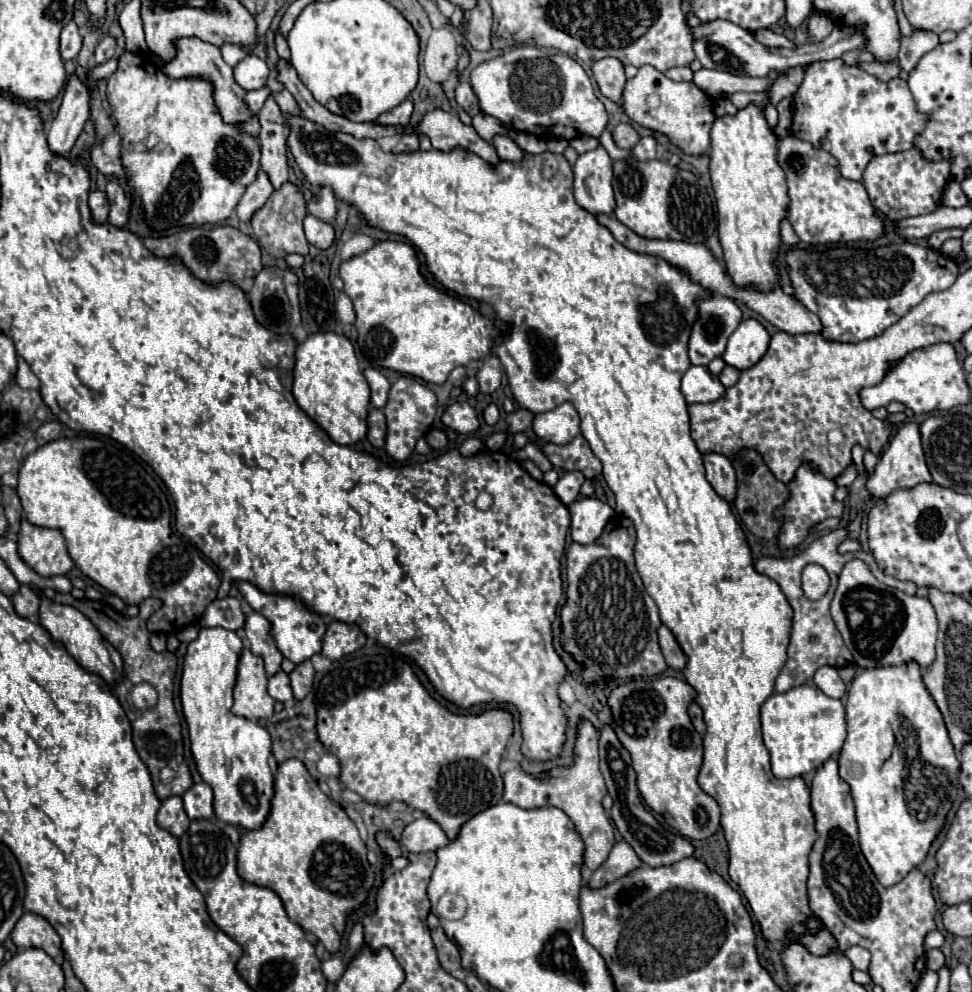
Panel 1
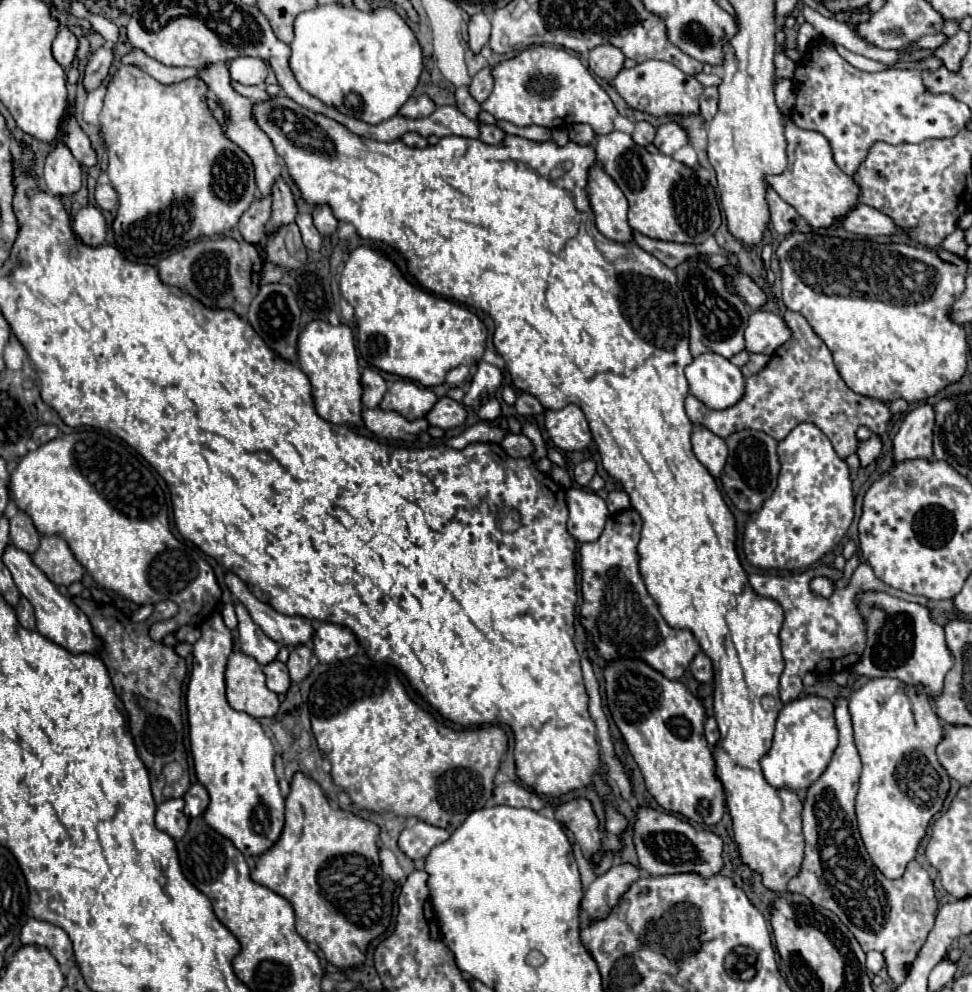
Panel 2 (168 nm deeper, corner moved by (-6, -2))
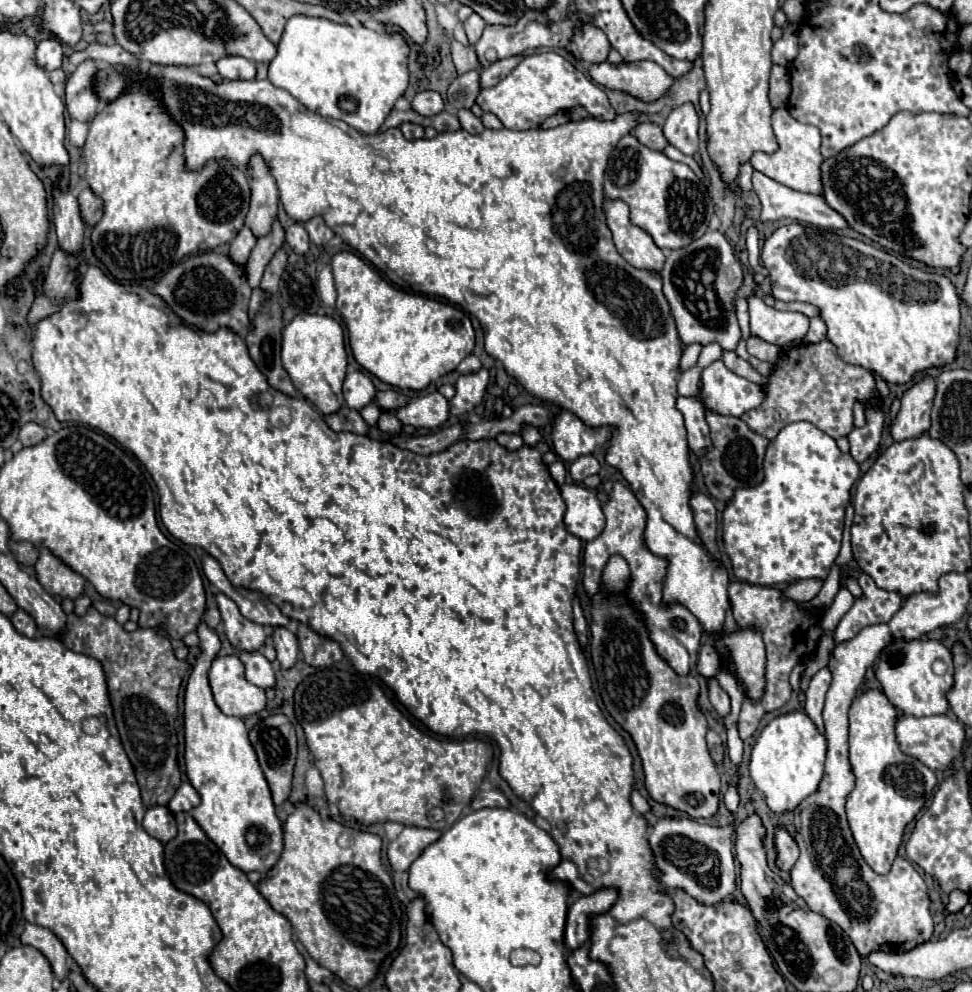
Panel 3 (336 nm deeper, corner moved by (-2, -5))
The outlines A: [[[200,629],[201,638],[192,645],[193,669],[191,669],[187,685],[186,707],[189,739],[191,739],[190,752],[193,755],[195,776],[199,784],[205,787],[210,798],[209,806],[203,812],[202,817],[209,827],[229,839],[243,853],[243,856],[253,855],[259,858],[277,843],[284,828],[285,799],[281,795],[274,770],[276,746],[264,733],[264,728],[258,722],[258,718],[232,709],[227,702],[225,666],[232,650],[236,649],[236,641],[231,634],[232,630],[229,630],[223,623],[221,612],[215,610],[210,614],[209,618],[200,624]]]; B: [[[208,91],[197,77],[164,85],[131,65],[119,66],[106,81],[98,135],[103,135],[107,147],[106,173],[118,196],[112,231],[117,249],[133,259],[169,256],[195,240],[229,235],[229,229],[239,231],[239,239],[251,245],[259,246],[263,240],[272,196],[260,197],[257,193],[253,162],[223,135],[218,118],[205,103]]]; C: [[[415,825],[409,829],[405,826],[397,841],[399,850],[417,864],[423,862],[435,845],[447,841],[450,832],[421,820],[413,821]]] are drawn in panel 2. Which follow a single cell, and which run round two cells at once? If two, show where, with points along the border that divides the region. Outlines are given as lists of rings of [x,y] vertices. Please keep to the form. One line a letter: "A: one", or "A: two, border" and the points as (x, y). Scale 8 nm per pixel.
A: one
B: two, border (257, 193), (253, 201), (242, 213), (236, 229)
C: one

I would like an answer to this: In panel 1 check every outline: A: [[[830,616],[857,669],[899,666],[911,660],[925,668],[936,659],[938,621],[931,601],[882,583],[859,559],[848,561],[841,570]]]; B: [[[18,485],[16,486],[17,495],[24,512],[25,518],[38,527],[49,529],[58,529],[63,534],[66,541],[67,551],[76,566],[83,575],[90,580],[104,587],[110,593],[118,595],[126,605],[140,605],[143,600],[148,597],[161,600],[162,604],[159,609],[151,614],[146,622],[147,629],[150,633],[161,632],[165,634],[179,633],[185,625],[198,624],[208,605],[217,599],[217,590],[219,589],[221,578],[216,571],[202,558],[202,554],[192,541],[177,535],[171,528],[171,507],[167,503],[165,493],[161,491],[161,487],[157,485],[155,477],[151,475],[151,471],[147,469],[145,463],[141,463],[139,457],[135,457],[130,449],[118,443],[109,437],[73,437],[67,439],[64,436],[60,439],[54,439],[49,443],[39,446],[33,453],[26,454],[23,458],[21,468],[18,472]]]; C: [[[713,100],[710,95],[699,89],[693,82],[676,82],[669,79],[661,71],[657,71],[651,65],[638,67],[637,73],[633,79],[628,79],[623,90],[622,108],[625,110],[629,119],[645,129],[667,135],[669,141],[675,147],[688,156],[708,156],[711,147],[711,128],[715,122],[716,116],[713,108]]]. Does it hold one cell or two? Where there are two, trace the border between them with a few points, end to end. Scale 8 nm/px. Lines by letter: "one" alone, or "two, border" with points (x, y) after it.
A: one
B: one
C: one

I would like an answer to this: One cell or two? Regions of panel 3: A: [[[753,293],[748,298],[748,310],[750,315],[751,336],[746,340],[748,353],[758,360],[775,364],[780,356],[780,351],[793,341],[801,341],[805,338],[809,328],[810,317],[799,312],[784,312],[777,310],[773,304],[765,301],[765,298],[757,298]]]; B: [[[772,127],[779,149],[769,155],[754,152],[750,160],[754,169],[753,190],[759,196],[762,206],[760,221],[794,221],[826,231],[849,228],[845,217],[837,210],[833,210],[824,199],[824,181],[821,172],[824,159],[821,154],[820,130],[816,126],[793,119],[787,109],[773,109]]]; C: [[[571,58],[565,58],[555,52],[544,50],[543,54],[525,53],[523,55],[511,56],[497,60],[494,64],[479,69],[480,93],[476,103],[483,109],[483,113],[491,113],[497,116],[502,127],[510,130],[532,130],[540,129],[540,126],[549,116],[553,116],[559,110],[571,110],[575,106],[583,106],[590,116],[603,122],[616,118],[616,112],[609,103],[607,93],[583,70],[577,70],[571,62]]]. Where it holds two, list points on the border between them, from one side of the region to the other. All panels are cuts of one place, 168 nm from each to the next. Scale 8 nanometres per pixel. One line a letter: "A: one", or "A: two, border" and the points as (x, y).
A: two, border (750, 337), (753, 336), (765, 342), (773, 343), (780, 350)
B: two, border (754, 171), (756, 170), (793, 190), (817, 194), (823, 197)
C: two, border (523, 55), (509, 73), (495, 85), (480, 89)

